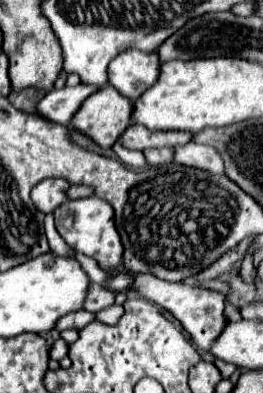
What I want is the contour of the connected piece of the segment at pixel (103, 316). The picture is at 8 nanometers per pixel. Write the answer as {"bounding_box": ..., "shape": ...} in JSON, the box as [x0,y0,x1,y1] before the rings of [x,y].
{"bounding_box":[95,304,123,325],"shape":[[[113,304],[96,313],[95,319],[107,325],[115,325],[123,313],[122,305]]]}

